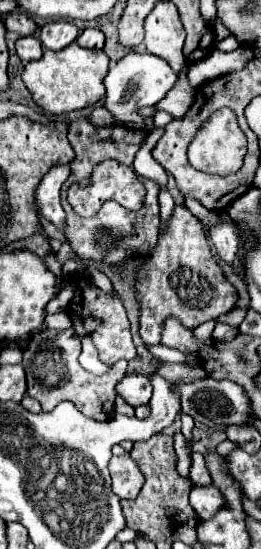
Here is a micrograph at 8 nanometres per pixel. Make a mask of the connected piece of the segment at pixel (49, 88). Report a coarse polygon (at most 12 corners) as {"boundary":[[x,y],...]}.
{"boundary":[[16,41],[32,99],[50,115],[104,97],[108,55]]}

